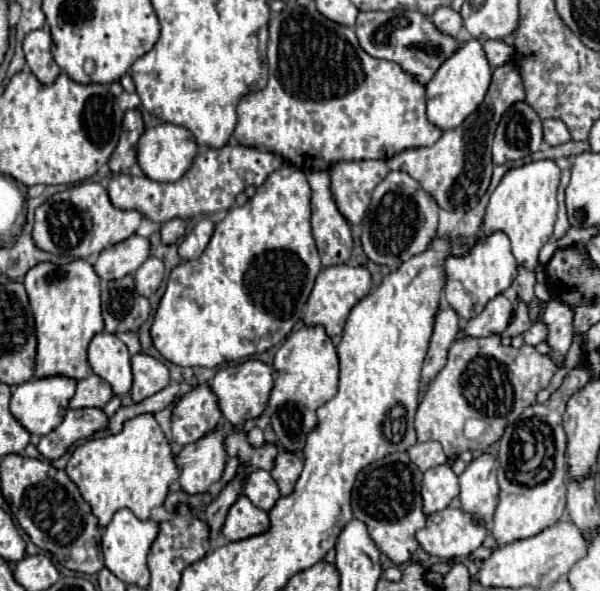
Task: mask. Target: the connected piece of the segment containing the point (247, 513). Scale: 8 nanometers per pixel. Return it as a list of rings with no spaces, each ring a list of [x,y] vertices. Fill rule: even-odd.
[[[240,497],[228,511],[226,523],[222,527],[222,535],[228,541],[240,541],[244,537],[254,537],[260,533],[266,533],[270,529],[268,525],[268,513],[254,507],[248,497]]]

